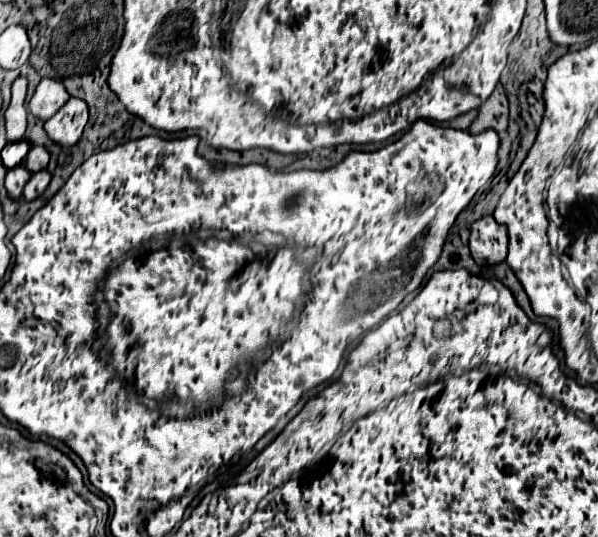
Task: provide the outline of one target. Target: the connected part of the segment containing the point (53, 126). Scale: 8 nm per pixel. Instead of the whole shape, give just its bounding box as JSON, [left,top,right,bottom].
[44,97,88,147]

